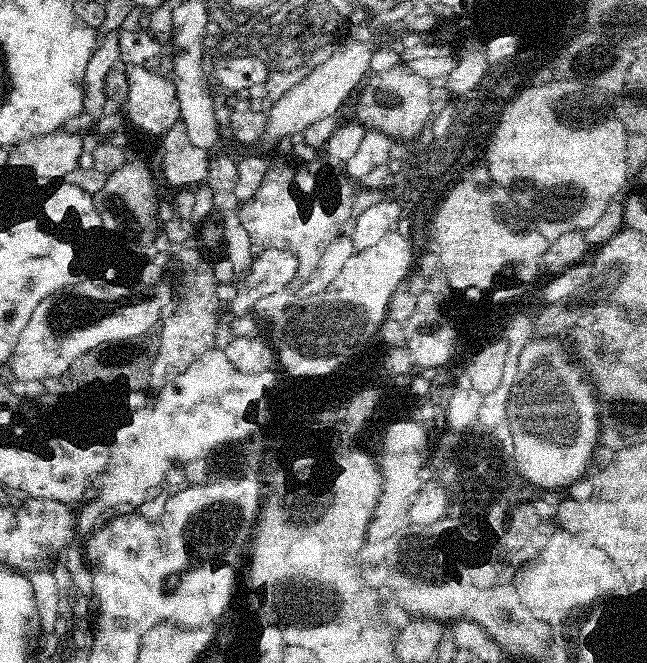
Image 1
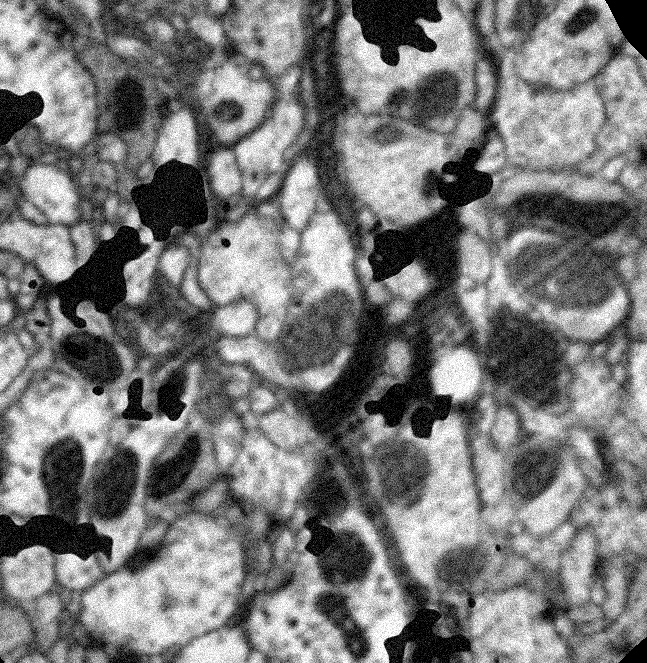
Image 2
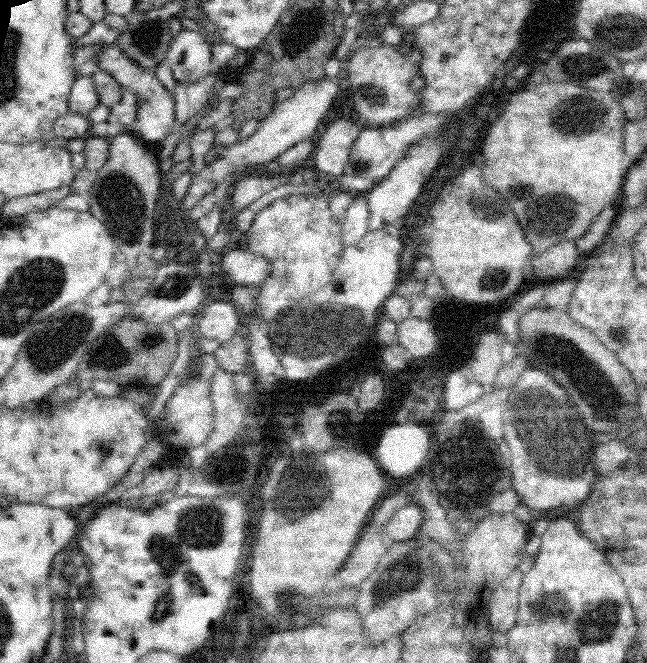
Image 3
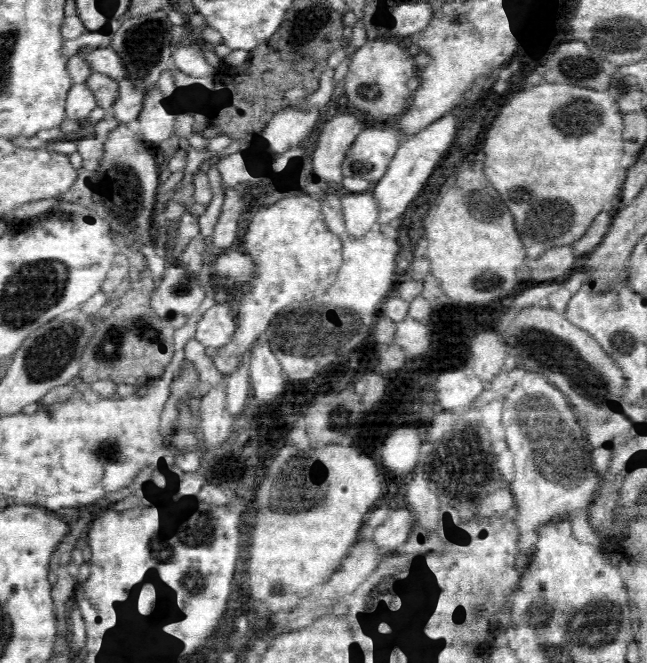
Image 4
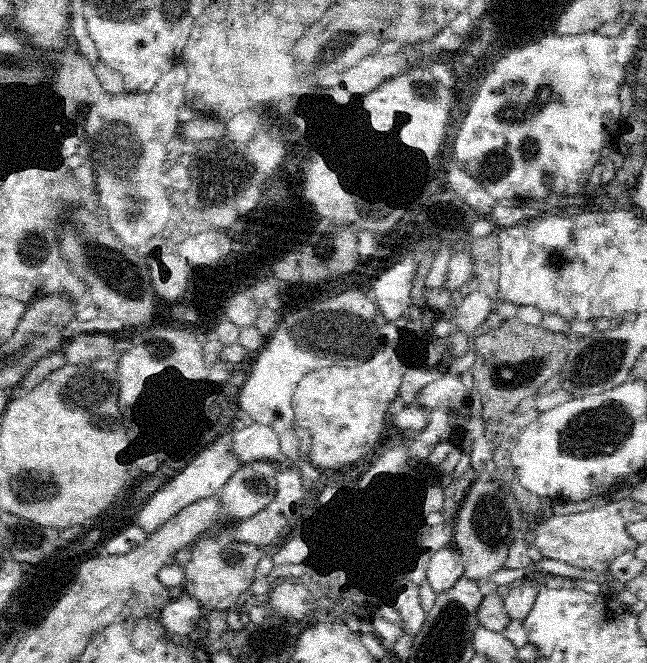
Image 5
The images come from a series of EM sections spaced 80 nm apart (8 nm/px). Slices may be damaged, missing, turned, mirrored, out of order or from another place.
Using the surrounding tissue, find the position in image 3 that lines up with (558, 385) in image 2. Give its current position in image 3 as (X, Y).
(480, 514)

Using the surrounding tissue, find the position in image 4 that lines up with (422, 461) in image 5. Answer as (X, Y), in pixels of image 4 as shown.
(200, 225)

